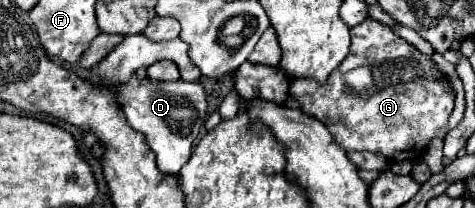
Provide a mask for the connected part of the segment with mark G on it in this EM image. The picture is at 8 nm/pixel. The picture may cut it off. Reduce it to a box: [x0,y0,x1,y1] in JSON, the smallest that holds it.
[290,19,454,161]

